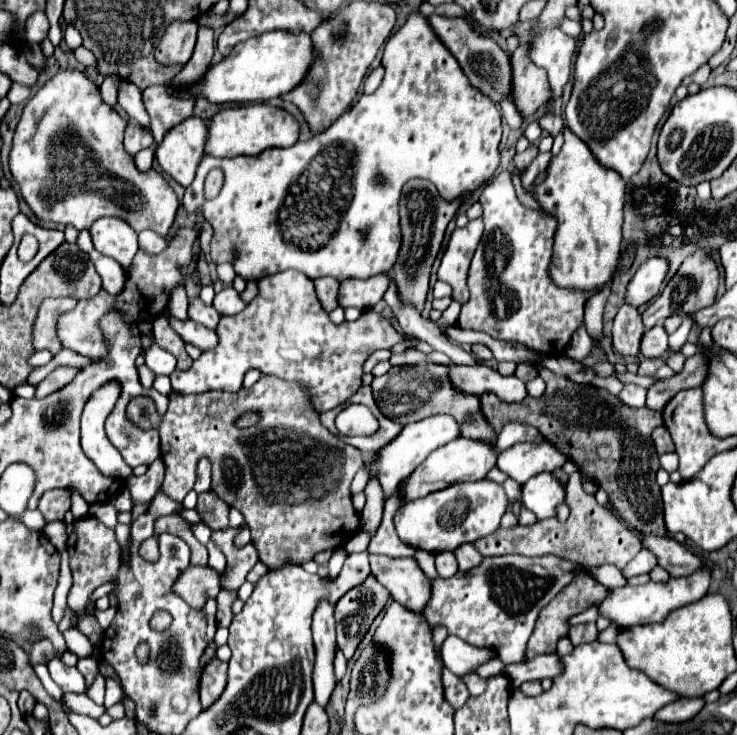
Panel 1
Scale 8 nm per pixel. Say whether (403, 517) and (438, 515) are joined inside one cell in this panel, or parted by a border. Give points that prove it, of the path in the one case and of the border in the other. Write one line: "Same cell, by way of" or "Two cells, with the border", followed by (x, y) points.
Same cell, by way of (420, 518)

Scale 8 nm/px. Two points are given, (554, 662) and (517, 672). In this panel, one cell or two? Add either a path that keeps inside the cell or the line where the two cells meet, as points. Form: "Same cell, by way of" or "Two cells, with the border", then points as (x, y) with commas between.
Same cell, by way of (522, 674)

